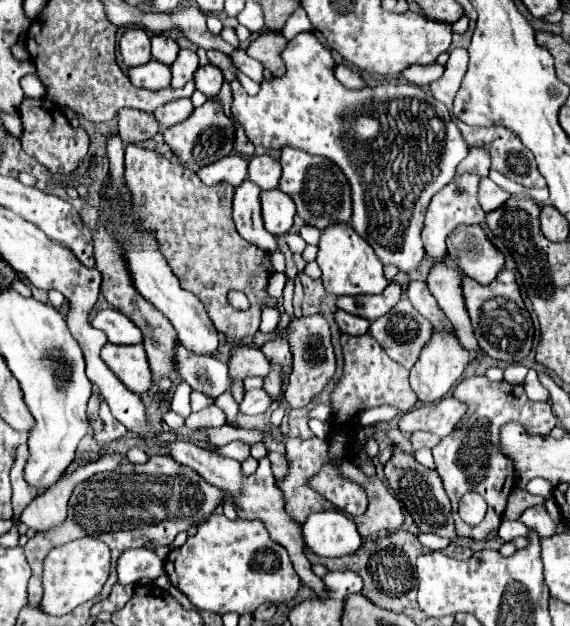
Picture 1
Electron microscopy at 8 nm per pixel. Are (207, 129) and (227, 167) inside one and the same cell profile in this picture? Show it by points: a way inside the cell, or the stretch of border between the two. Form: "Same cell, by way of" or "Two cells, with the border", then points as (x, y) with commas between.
Two cells, with the border (196, 169), (203, 168), (204, 166), (209, 166), (210, 164), (213, 164), (214, 162), (217, 162), (218, 160), (225, 158), (226, 156), (234, 154)

